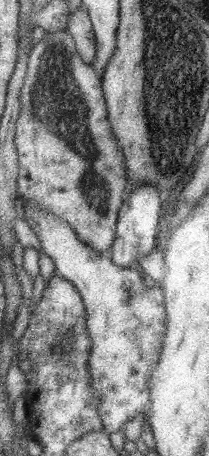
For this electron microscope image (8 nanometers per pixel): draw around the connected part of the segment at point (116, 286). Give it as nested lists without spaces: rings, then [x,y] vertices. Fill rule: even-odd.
[[[24,200],[25,218],[30,227],[38,236],[44,253],[52,257],[55,264],[55,274],[69,280],[77,288],[86,309],[87,330],[92,338],[90,349],[90,382],[94,394],[100,398],[100,418],[106,432],[120,432],[120,428],[126,422],[132,420],[138,414],[148,415],[150,410],[150,389],[148,378],[150,372],[156,368],[156,362],[160,358],[162,340],[166,334],[166,306],[164,289],[161,282],[149,288],[144,285],[144,279],[140,277],[137,268],[120,268],[112,262],[110,253],[97,252],[94,248],[86,246],[80,238],[70,229],[70,226],[59,220],[58,216],[52,216],[46,210],[36,209],[31,201]]]

